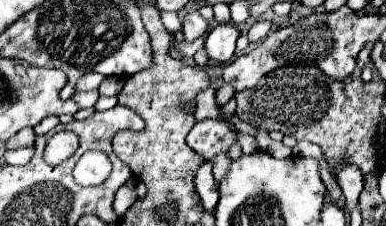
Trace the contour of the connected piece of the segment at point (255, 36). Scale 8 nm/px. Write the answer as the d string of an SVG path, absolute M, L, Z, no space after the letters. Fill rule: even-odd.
M260 21L258 25L250 27L248 37L250 37L250 41L252 41L252 43L258 43L258 39L266 37L266 35L270 33L270 29L272 29L272 21Z

